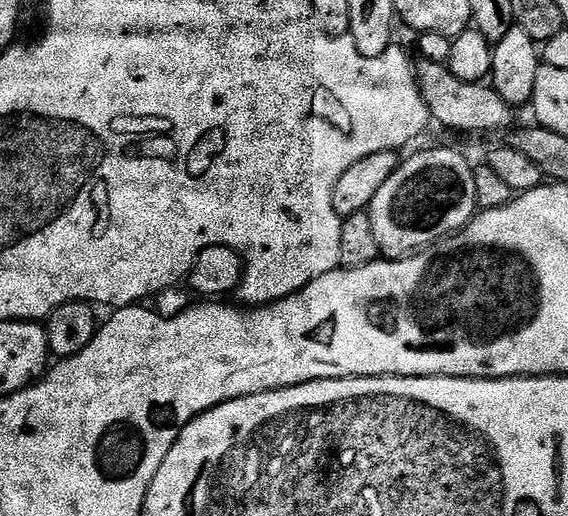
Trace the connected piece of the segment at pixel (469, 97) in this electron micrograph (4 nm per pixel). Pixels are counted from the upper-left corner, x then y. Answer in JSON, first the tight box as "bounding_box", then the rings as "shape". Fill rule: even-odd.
{"bounding_box":[415,59,514,134],"shape":[[[424,59],[418,60],[415,68],[417,86],[421,88],[423,103],[427,103],[429,116],[443,128],[454,129],[457,133],[504,134],[514,124],[514,106],[504,101],[488,84],[463,83],[463,79],[455,79],[455,75],[451,75],[448,65],[431,63]]]}

